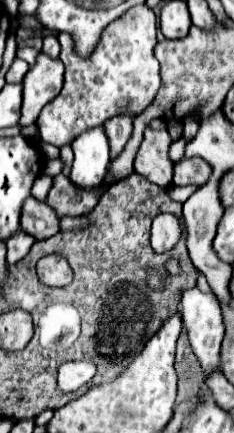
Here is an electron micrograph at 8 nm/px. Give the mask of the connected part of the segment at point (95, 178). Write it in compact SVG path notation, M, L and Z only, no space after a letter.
M104 127L88 129L76 137L70 147L74 151L70 181L78 189L96 189L102 183L110 163L110 149Z

